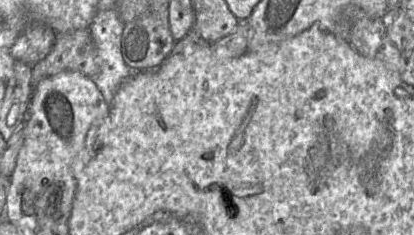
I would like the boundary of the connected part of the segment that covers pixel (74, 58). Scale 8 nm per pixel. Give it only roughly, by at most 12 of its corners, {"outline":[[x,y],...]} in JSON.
{"outline":[[89,29],[56,34],[32,67],[33,89],[62,71],[99,72]]}

